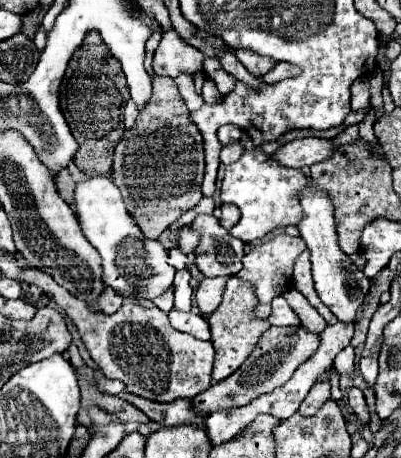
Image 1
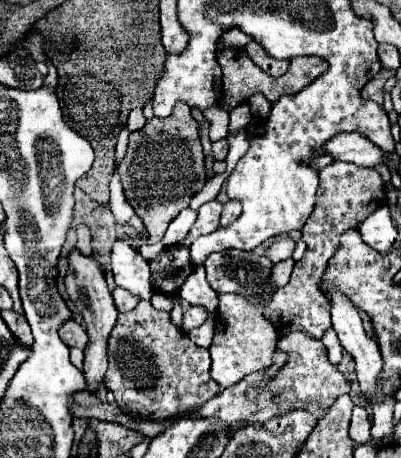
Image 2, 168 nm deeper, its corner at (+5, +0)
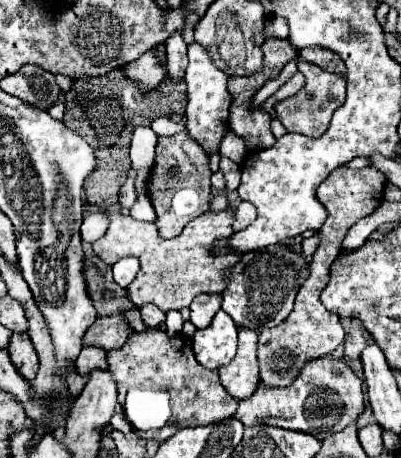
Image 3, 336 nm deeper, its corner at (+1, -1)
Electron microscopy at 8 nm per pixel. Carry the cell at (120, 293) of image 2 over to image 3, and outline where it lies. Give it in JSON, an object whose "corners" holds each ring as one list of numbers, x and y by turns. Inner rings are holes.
{"corners":[[150,304,142,306,140,314,142,314,142,320,146,322,146,326,152,326,152,328,158,328,166,322,166,312,162,312,162,310,158,310,156,306,150,306]]}

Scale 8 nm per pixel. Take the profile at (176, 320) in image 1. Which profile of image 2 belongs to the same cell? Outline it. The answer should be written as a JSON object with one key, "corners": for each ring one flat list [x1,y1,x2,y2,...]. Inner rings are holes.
{"corners":[[190,307,182,317,182,331,190,331,200,327,206,321,206,311,202,307]]}

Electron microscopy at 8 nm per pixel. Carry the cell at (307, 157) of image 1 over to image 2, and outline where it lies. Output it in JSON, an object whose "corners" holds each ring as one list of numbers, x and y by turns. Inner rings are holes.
{"corners":[[358,131,334,135,334,139,330,139,326,147,322,147,322,151,326,151,326,155,334,159,350,161,360,167,374,167,384,159,382,149,376,147,370,139,366,139]]}

